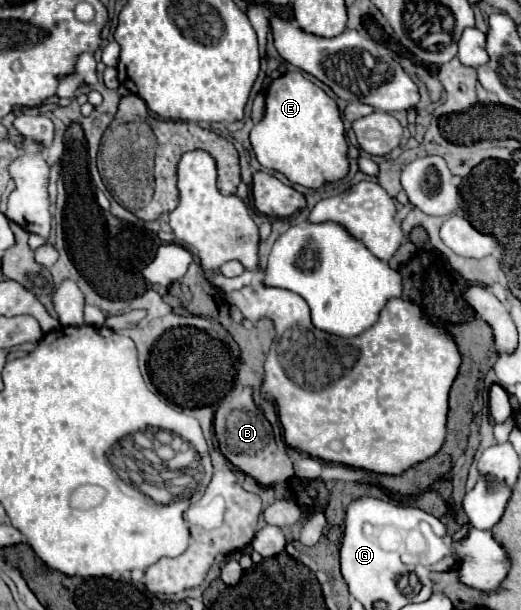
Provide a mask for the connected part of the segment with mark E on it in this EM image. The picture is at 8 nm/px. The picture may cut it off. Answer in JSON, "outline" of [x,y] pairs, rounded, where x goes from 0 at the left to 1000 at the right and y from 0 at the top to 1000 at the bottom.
{"outline":[[[549,116],[534,130],[518,136],[511,146],[511,185],[499,202],[488,205],[480,218],[480,234],[495,264],[526,280],[549,287],[560,300],[610,310],[626,297],[656,293],[668,284],[668,234],[660,202],[649,182],[649,172],[637,159],[630,159],[614,143],[591,133],[576,116]]]}

